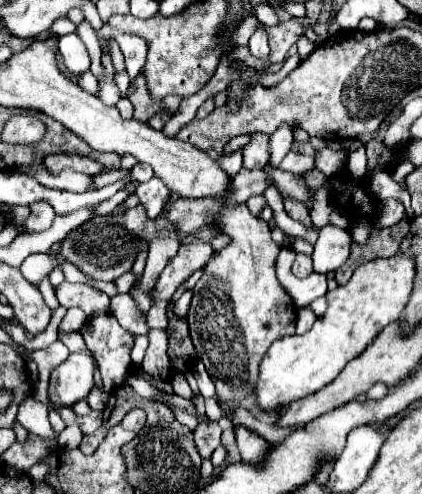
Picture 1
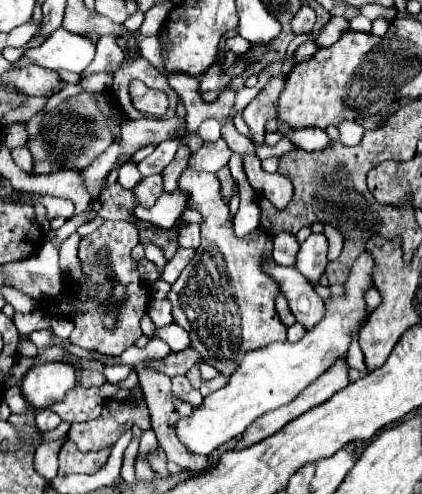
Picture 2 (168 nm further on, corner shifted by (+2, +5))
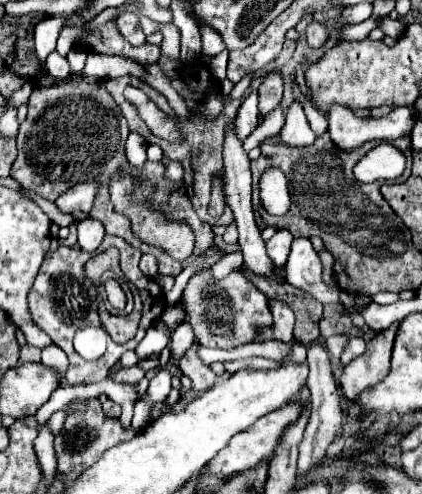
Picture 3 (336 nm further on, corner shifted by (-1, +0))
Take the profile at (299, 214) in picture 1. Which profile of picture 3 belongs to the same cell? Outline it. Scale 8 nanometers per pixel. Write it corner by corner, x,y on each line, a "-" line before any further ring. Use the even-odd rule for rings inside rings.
282,106
274,108
270,114
266,114
266,118
258,124
258,128
244,140
244,148
246,148
246,152
252,150
252,148
256,148
264,138
278,134
280,128
284,126
284,118
286,118
286,116
284,116

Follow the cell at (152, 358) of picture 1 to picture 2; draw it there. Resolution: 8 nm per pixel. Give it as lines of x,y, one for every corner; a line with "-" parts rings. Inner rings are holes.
153,359
143,361
141,365
135,367
135,371
137,371
139,381
141,381
143,399
145,399
147,405
149,405
151,425
153,425
153,431
155,431
155,435
157,435
157,439
159,439
159,445
165,449
169,461
177,463
181,469
189,469
189,471
193,471
193,473
199,473
199,471
203,471
203,469
209,467
209,459
203,457
203,455
195,455
195,453
191,453
191,451
179,441
179,437
177,437
177,433
175,433
175,423
177,423
179,419
183,419
183,417
191,415
191,413
193,413
193,407
173,397
173,393
171,393
171,379
169,379
165,373
153,369
151,363
153,363

